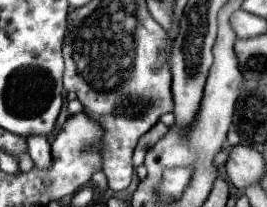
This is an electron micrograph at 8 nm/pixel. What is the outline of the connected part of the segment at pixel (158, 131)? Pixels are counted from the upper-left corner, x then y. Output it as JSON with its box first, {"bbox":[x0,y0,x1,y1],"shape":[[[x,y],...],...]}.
{"bbox":[134,121,168,167],"shape":[[[158,121],[146,135],[140,137],[140,141],[138,141],[138,145],[136,145],[136,151],[134,151],[134,165],[136,165],[136,167],[144,163],[146,151],[148,151],[150,147],[154,147],[154,145],[166,135],[166,131],[168,131],[168,127]]]}

